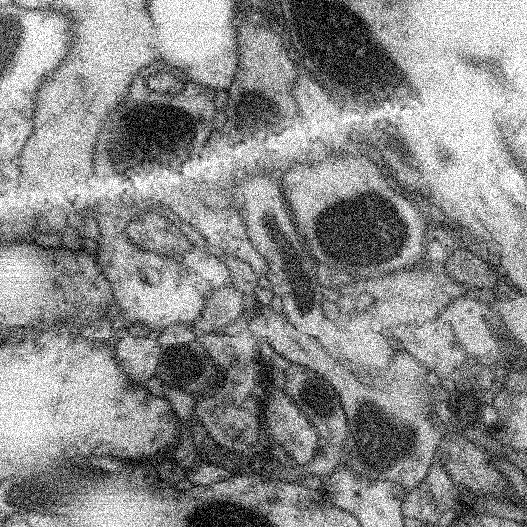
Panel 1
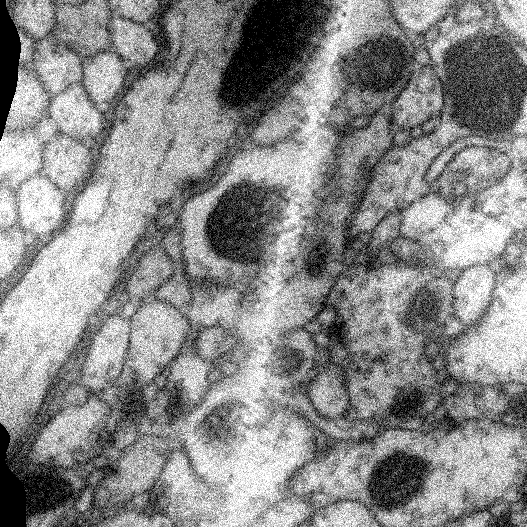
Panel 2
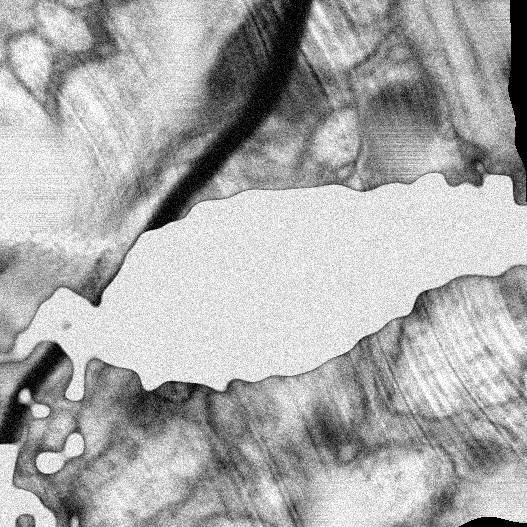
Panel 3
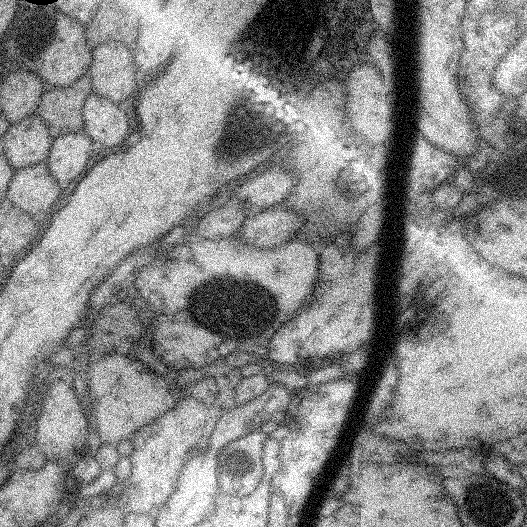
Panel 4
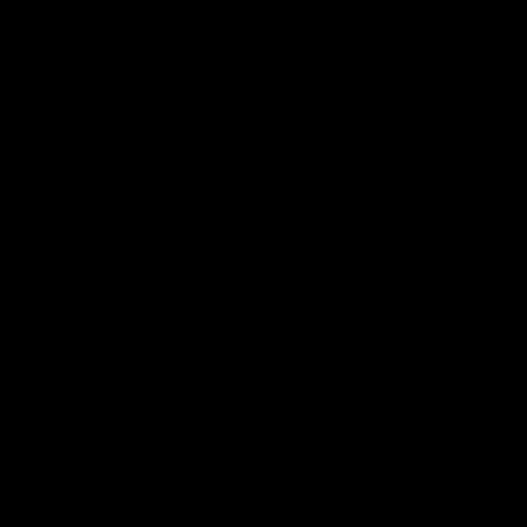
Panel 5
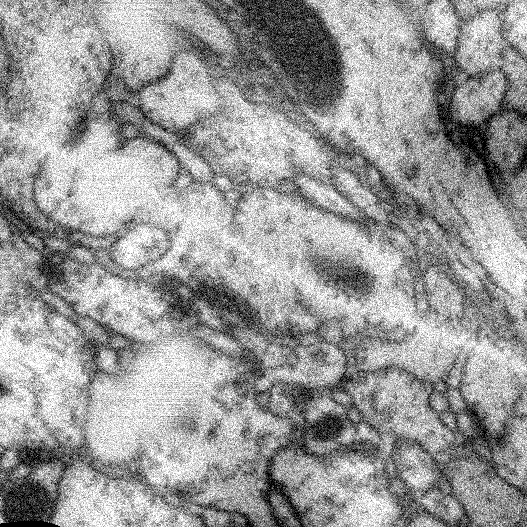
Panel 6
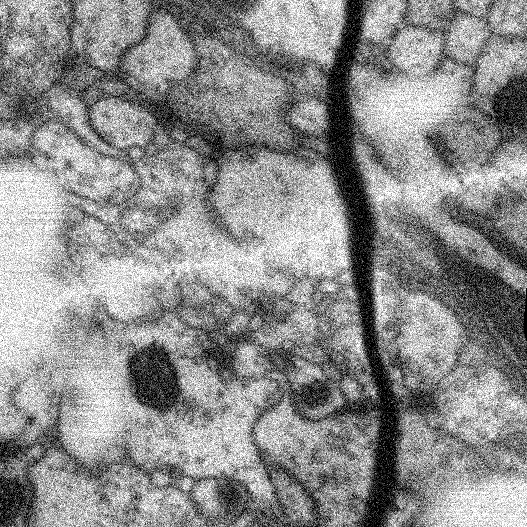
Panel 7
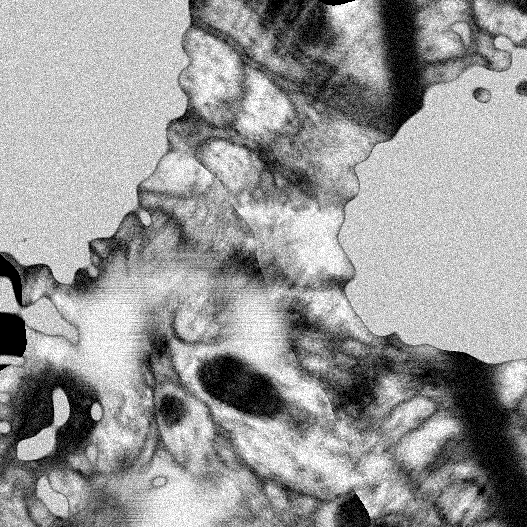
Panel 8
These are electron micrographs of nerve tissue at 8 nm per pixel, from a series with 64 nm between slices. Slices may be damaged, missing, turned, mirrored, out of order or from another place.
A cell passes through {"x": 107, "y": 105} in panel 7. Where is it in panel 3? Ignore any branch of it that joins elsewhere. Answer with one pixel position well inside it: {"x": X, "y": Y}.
{"x": 340, "y": 142}

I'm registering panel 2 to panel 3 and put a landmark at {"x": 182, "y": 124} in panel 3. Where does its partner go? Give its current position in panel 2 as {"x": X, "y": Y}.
{"x": 233, "y": 111}

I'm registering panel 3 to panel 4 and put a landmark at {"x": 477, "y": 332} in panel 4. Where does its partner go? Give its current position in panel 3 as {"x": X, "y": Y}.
{"x": 453, "y": 328}

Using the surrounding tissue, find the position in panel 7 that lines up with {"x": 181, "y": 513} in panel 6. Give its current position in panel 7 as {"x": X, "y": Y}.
{"x": 165, "y": 484}

